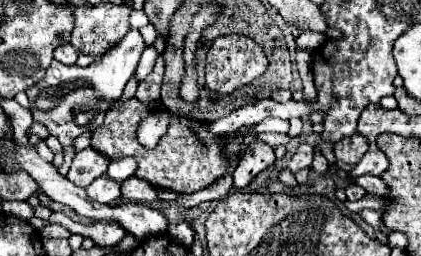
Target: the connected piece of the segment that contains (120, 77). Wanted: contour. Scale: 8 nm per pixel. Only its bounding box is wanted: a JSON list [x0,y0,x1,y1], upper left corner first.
[26,29,146,175]

